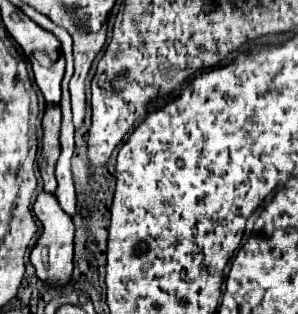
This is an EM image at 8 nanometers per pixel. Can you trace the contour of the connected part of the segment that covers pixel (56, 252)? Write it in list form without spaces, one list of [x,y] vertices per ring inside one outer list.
[[[41,192],[37,196],[33,212],[41,220],[43,232],[41,232],[35,248],[31,250],[31,264],[35,268],[37,278],[43,284],[47,284],[49,288],[63,288],[71,282],[71,274],[73,274],[73,220],[61,210],[55,196],[51,196],[47,192]]]

